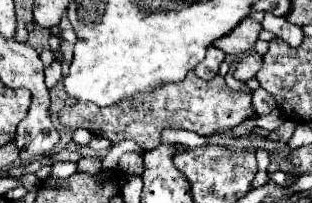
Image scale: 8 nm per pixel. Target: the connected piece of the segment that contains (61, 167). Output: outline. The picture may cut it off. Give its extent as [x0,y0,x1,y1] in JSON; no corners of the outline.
[52,162,76,178]

